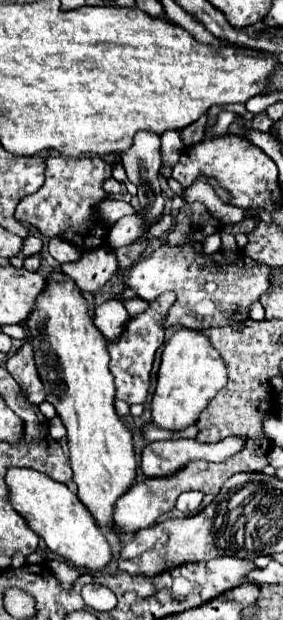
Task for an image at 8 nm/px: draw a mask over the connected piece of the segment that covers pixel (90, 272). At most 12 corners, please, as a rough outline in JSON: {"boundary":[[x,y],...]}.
{"boundary":[[111,248],[83,252],[61,270],[81,290],[97,292],[119,264]]}

